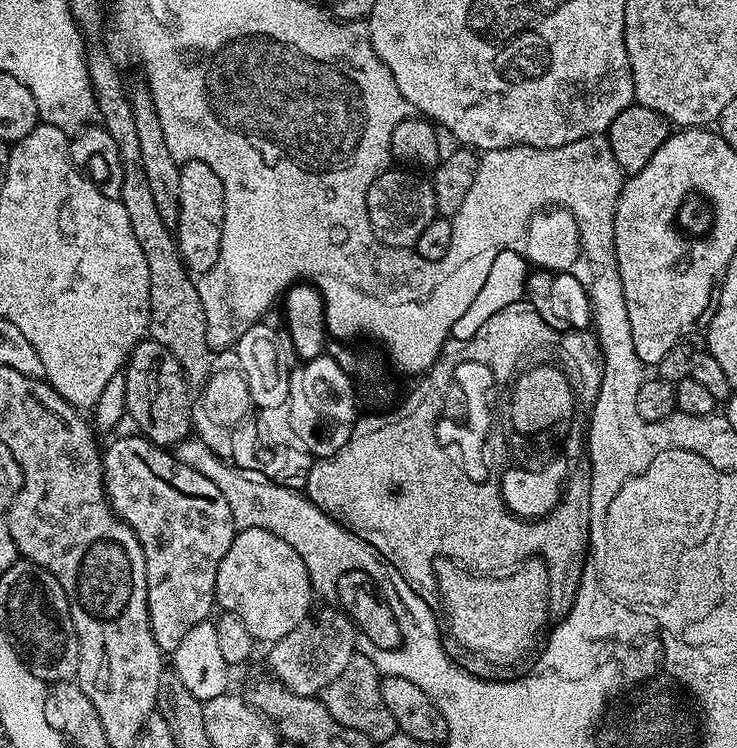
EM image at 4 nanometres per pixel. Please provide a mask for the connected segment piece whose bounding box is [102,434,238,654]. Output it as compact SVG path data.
M142 435L120 436L109 448L105 447L103 449L102 455L104 457L104 495L107 496L109 504L116 511L116 515L121 520L125 520L134 530L134 534L142 546L142 554L146 558L148 621L150 622L150 630L154 636L154 642L158 644L161 652L170 654L176 649L178 642L182 642L182 638L186 638L188 631L194 630L194 626L205 623L213 615L212 608L214 609L216 604L218 566L222 566L222 558L226 558L226 550L230 550L230 546L234 542L238 531L234 522L234 514L230 514L230 506L226 503L226 494L222 494L222 490L218 490L218 486L214 486L214 482L210 482L210 478L198 474L198 470L190 470L190 466L183 464L169 449L159 448L156 444L151 444Z

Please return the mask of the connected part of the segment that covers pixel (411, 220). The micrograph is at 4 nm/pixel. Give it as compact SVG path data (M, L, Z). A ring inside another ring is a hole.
M392 166L373 175L366 194L366 210L373 236L378 237L391 248L415 249L418 237L430 222L437 219L438 213L434 202L434 190L431 179L422 177L412 170L401 170Z

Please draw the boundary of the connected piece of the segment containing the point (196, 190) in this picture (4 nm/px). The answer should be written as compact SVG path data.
M185 160L180 164L178 178L178 218L174 225L176 245L184 265L193 274L209 272L218 262L224 225L224 191L222 178L206 166L206 162Z

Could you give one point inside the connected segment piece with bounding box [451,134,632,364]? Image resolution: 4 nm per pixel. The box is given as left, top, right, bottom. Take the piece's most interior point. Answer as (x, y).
(583, 177)

